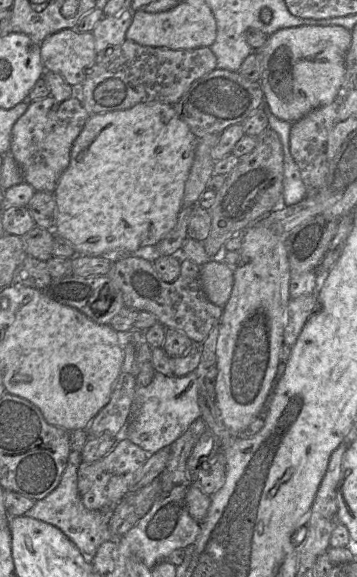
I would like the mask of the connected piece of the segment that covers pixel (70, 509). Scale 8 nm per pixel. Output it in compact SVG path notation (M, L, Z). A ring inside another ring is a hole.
M71 450L58 485L47 496L35 501L25 515L60 529L82 552L86 561L91 561L101 544L113 540L109 530L109 517L113 509L89 510L84 506L77 487L77 471L80 462L80 452Z

